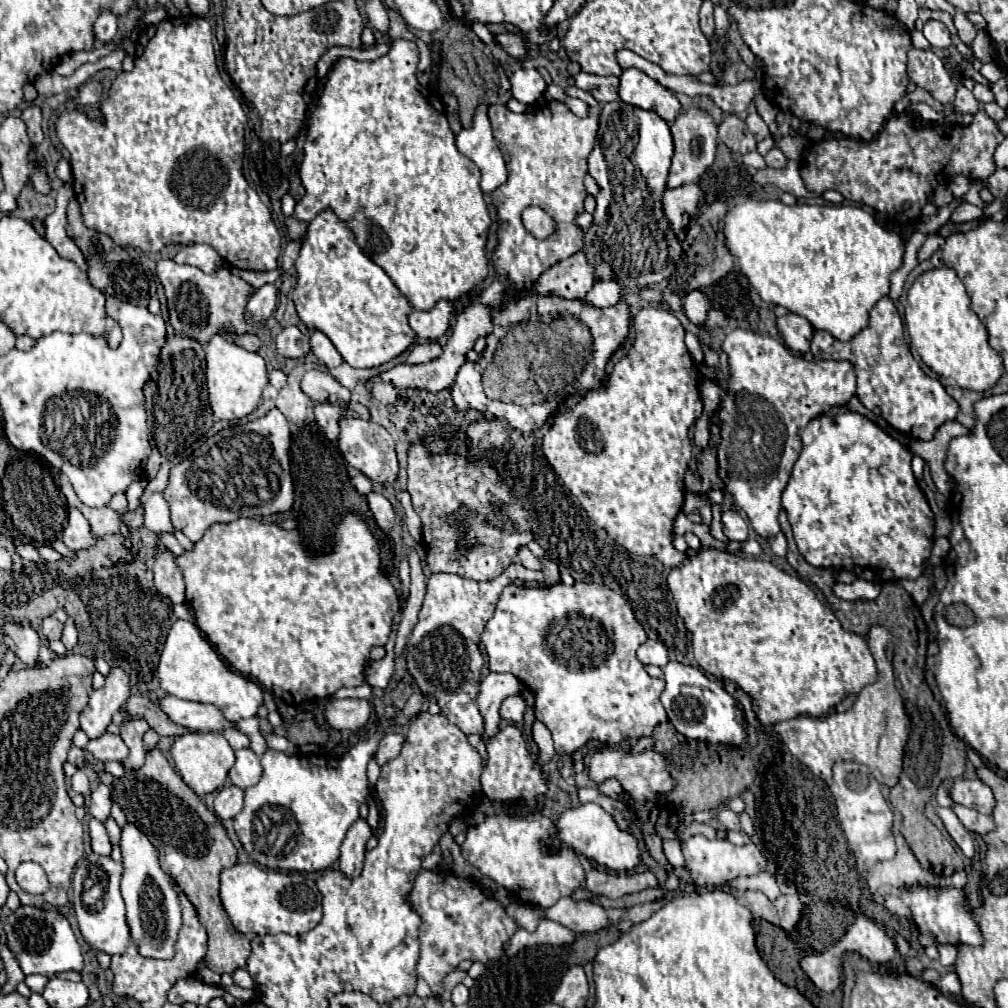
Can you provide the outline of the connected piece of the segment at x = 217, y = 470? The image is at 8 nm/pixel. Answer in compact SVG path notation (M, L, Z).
M272 408L266 416L258 420L240 426L234 424L206 438L202 446L192 452L190 458L186 458L184 462L176 464L170 470L164 498L170 504L174 528L182 530L192 542L198 542L202 534L208 530L208 526L216 522L234 522L244 516L262 518L262 516L290 510L294 502L294 492L292 492L294 484L292 484L288 454L290 454L290 428L288 428L288 420L278 408Z

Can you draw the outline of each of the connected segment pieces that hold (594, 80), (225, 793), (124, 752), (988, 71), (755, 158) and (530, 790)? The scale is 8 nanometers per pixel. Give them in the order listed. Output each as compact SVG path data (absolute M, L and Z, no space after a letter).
M578 72L574 76L574 82L578 88L590 92L598 102L614 102L618 100L618 86L620 78L618 76L596 76L588 72Z
M224 786L214 798L214 810L220 820L234 818L244 806L244 790L236 786Z
M104 734L98 740L90 740L86 746L88 752L92 752L94 758L106 762L106 760L114 760L114 762L124 762L128 758L128 746L122 742L120 736L116 734Z
M984 64L984 66L982 66L982 70L980 70L980 74L982 74L990 84L998 82L998 80L1000 80L1000 76L1002 76L1002 72L998 70L998 66L996 66L996 64Z
M752 151L745 155L740 155L739 160L746 165L756 167L758 170L767 167L764 158L757 151Z
M512 724L498 730L494 736L486 738L486 752L488 752L488 762L480 776L482 792L486 794L486 798L494 800L494 802L504 802L504 804L522 800L528 808L536 808L538 796L548 792L548 776L532 760L528 748L526 748L526 742L522 738L522 730Z

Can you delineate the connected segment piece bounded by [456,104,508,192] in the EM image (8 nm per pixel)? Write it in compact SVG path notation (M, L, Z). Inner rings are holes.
M484 104L478 106L472 128L464 128L456 136L456 148L480 168L482 192L492 192L506 182L508 172L506 172L502 152L492 136L492 126L488 120L488 106Z

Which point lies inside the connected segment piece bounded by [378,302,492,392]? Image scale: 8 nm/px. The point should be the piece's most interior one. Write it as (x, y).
(475, 321)

